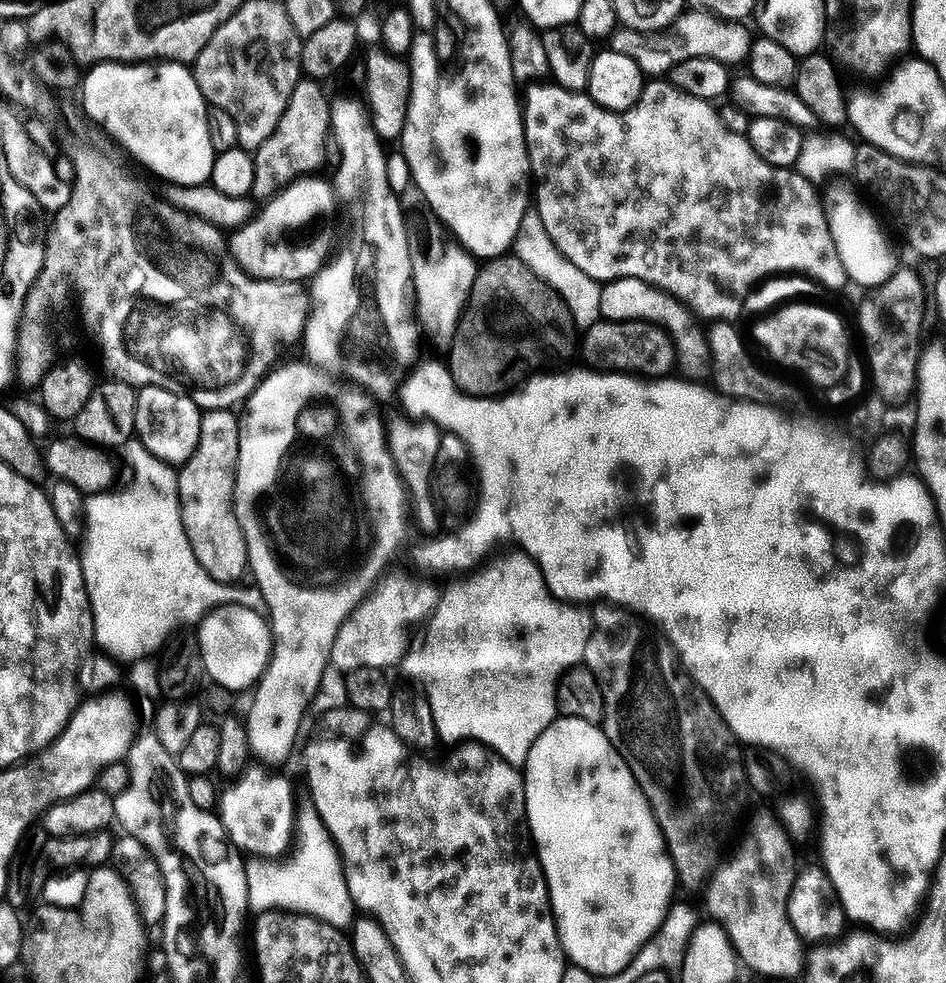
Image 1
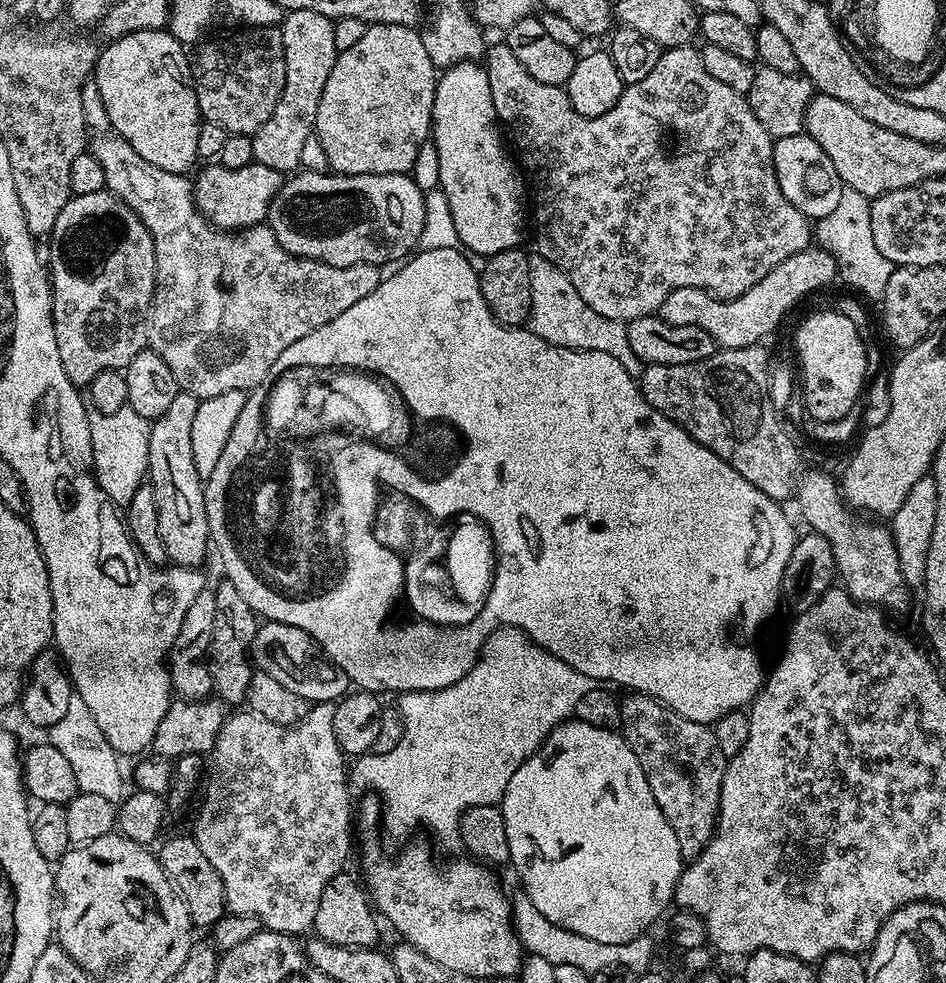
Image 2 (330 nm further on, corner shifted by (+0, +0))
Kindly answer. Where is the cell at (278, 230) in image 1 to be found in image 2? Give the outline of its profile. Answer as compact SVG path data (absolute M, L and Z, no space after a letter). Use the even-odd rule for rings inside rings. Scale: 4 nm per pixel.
M300 170L281 183L268 207L266 223L274 238L290 254L341 268L359 264L384 266L387 260L403 261L419 245L425 218L424 191L412 181L411 175L342 176Z

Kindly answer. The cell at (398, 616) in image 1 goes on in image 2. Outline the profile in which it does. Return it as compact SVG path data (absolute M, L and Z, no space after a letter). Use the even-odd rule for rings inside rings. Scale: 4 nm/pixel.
M316 702L297 724L285 725L270 722L251 710L233 711L236 713L225 719L206 760L204 797L190 835L198 842L198 850L206 854L210 866L218 870L218 878L222 878L227 911L233 916L258 918L270 932L299 937L300 932L312 928L318 898L322 898L326 882L345 871L344 863L352 848L354 802L352 806L348 797L346 757L334 738L335 709L335 703Z

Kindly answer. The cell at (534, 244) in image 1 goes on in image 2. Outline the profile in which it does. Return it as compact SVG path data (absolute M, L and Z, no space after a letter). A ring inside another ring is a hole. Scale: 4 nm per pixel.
M538 254L528 257L530 266L530 314L526 327L538 338L563 348L578 350L594 350L598 354L610 354L631 376L639 377L644 373L645 365L630 350L630 338L627 327L614 318L602 318L598 310L590 310L586 302L582 302L582 294L574 290L574 282L566 278L566 274L554 262L542 258Z

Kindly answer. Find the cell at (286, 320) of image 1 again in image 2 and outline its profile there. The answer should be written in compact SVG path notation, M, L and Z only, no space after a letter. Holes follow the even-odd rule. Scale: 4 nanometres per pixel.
M96 134L91 137L90 151L98 158L106 173L106 189L117 196L150 230L154 238L156 255L156 294L152 297L152 313L148 316L148 348L160 355L162 362L170 366L170 374L179 382L183 391L194 394L200 400L214 398L214 394L226 394L226 390L251 390L261 387L268 376L270 366L285 355L297 343L304 341L310 330L334 322L338 314L350 310L350 306L362 302L366 294L374 294L382 279L382 272L375 264L358 266L330 266L321 260L295 256L285 250L274 238L267 223L255 228L245 228L242 234L217 230L205 220L199 209L188 208L188 192L180 184L181 173L164 176L166 170L156 172L154 162L146 162L130 142L115 134ZM204 340L237 340L240 348L234 355L240 359L234 366L226 358L220 364L208 364L204 357Z

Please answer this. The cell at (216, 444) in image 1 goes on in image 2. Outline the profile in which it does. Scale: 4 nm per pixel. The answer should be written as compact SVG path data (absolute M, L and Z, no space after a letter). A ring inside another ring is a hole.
M181 390L170 402L166 414L151 421L150 454L148 455L147 479L154 490L154 502L158 502L158 530L162 533L162 546L166 546L168 560L173 565L182 568L200 568L203 560L210 556L210 537L208 534L208 519L204 505L204 485L202 477L196 469L194 445L190 442L190 434L194 430L194 414L198 414L200 400L189 392Z

